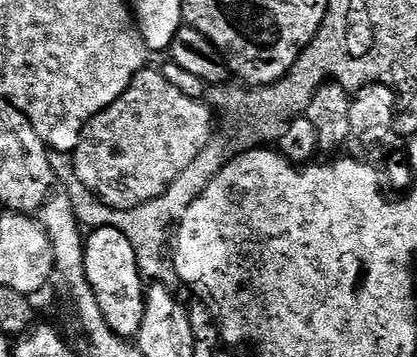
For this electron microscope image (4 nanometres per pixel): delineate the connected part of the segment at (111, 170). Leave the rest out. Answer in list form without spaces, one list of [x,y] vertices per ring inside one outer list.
[[[146,68],[133,77],[119,100],[103,108],[103,112],[85,125],[72,155],[79,178],[96,199],[111,209],[135,209],[163,196],[174,181],[187,175],[187,168],[213,139],[214,133],[214,111],[202,99],[183,96],[160,69]]]

